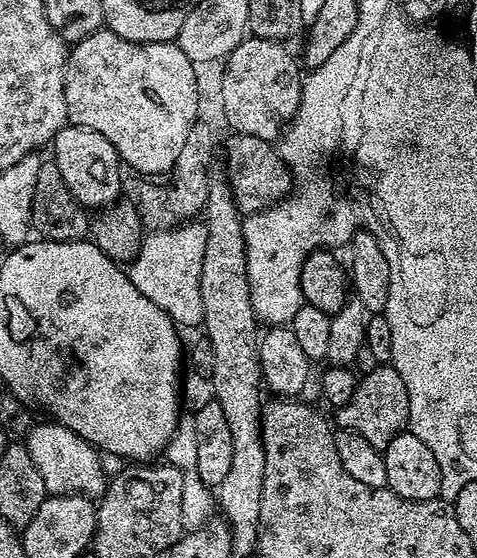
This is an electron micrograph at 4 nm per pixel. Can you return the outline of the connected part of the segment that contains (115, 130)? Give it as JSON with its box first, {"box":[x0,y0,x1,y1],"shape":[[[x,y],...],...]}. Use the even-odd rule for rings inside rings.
{"box":[65,29,197,177],"shape":[[[100,29],[70,48],[65,77],[67,118],[76,127],[93,129],[113,145],[120,160],[143,177],[163,177],[174,169],[189,129],[197,117],[197,77],[194,65],[175,41],[134,43],[117,33]]]}

